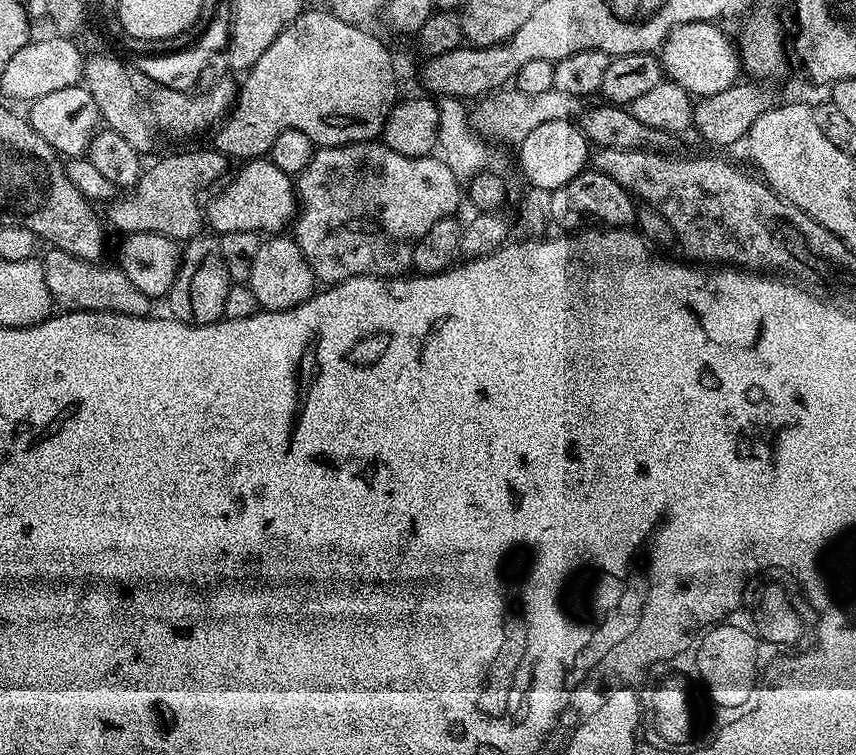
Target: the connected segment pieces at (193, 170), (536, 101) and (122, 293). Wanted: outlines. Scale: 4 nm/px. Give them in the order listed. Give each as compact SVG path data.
M212 146L201 152L176 152L173 156L164 156L154 161L149 168L147 165L141 171L135 188L127 194L117 195L107 205L107 227L117 228L120 234L153 232L177 242L193 240L195 236L201 235L206 224L202 197L213 187L211 184L215 180L223 181L229 175L228 164L229 157L217 152Z
M556 87L545 90L542 94L497 90L483 97L476 106L477 108L473 107L470 112L470 119L476 132L489 141L509 140L512 146L519 145L520 141L526 138L526 134L530 134L530 130L535 130L537 126L543 126L545 122L558 122L579 117L586 108L585 101L581 97L571 96Z
M49 247L47 251L42 256L46 286L61 309L69 312L117 312L127 316L146 316L153 311L153 301L142 294L142 290L138 290L138 286L134 286L118 266L103 268L103 263L83 260L60 248Z

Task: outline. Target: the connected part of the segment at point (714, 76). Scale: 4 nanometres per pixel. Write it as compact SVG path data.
M711 20L690 22L678 26L664 39L658 49L658 59L667 79L682 86L694 98L722 94L742 76L742 61L737 45Z

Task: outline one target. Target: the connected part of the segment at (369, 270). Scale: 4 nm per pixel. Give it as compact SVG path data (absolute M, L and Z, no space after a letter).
M365 142L363 144L343 144L337 148L317 147L313 151L310 162L295 177L296 199L298 201L298 211L294 217L294 239L302 254L306 254L306 262L310 262L310 270L314 270L317 281L321 285L331 286L341 284L343 280L348 280L352 276L403 276L413 267L412 251L420 243L420 239L442 218L452 216L455 208L462 200L462 184L454 178L454 173L450 171L450 166L440 159L439 155L429 154L427 156L407 156L398 154L398 150L390 150L390 146L383 142Z

